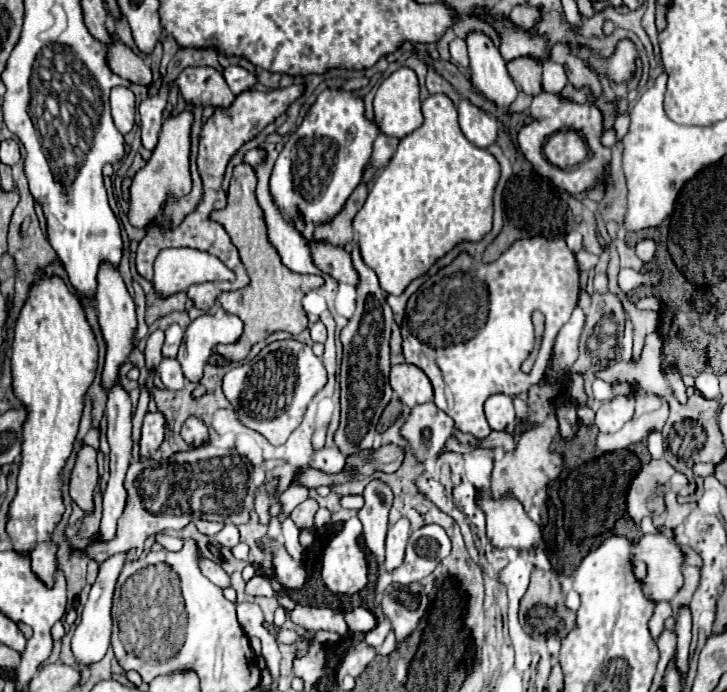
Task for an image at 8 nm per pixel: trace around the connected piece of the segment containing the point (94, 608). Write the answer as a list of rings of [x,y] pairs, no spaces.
[[[114,554],[110,558],[106,558],[102,564],[100,564],[100,574],[98,574],[98,580],[96,584],[92,586],[90,590],[90,596],[88,596],[88,602],[84,606],[84,612],[82,612],[82,620],[76,624],[76,630],[72,634],[72,654],[76,658],[76,664],[78,664],[78,670],[84,672],[88,670],[92,664],[100,662],[108,648],[110,648],[110,634],[112,634],[112,618],[110,618],[110,606],[112,606],[112,594],[114,594],[114,584],[116,584],[116,578],[120,574],[124,566],[124,554]]]

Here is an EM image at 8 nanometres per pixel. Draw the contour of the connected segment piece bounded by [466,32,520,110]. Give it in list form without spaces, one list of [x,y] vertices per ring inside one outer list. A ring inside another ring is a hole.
[[[478,32],[470,34],[466,44],[470,56],[470,80],[474,88],[498,108],[508,110],[520,90],[508,74],[506,62],[502,60],[498,48],[488,36]]]

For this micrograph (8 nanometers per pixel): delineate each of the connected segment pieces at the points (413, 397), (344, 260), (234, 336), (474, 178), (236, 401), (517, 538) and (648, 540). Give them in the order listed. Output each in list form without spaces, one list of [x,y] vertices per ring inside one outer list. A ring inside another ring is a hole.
[[[414,364],[392,366],[390,384],[408,408],[430,402],[434,398],[432,384],[430,384],[428,376],[420,368],[416,368]]]
[[[308,240],[308,248],[312,254],[312,262],[322,272],[330,274],[338,282],[346,282],[356,286],[358,272],[352,266],[350,254],[344,248],[336,248],[334,244],[324,244],[324,240]]]
[[[224,310],[216,314],[202,314],[190,322],[178,352],[182,372],[190,382],[202,378],[202,370],[218,344],[236,342],[242,334],[242,320]]]
[[[430,94],[422,102],[424,124],[404,136],[392,156],[390,164],[374,180],[362,210],[354,218],[354,230],[358,232],[358,244],[362,258],[380,280],[382,290],[388,294],[402,294],[404,288],[446,252],[460,242],[480,242],[492,228],[492,196],[500,177],[496,158],[478,146],[474,146],[462,134],[458,126],[458,110],[446,94]]]
[[[290,338],[268,344],[256,358],[232,368],[224,376],[224,394],[248,428],[260,432],[272,444],[284,444],[302,422],[308,402],[324,388],[326,380],[322,358],[310,346]]]
[[[478,492],[476,504],[486,514],[486,530],[488,540],[496,548],[532,548],[540,540],[540,530],[532,528],[538,526],[532,522],[520,500],[512,494],[504,494],[500,498],[492,498],[490,492]]]
[[[646,534],[632,544],[632,556],[648,564],[642,592],[652,602],[670,602],[682,588],[684,554],[672,534]],[[634,552],[638,552],[634,556]]]

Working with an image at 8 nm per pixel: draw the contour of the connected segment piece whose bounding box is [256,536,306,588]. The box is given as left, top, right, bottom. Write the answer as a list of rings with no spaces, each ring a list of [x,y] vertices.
[[[262,536],[256,540],[256,546],[270,556],[270,562],[274,566],[276,578],[284,588],[300,588],[304,584],[304,564],[292,560],[292,556],[286,552],[284,542],[278,538]]]

